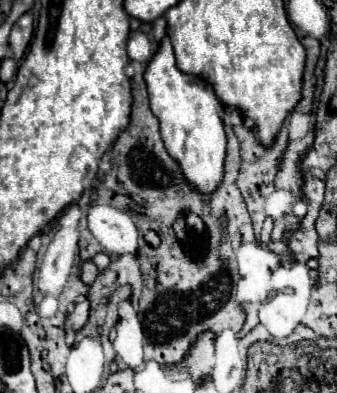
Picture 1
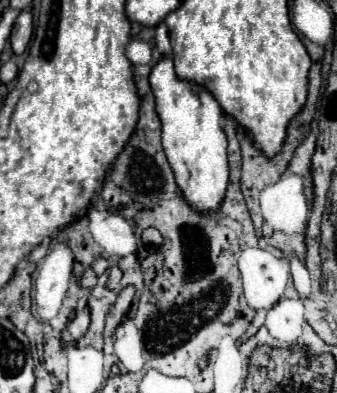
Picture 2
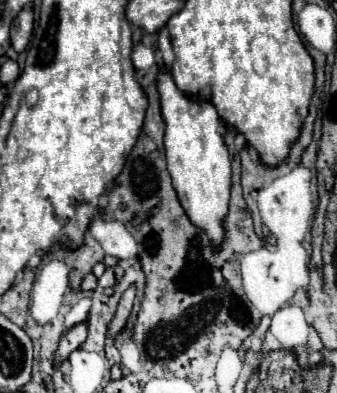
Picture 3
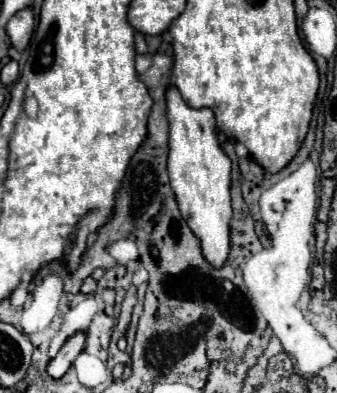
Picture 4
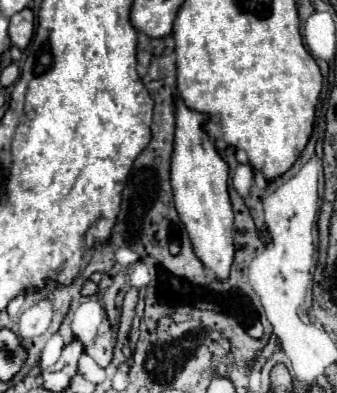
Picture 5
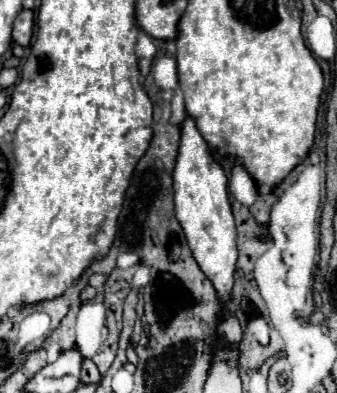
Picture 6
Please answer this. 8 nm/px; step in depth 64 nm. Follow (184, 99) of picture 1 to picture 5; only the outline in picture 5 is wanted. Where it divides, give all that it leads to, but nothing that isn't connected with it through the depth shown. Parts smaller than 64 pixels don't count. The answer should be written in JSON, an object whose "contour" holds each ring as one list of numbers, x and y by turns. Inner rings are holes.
{"contour":[[182,100,176,102,176,138,174,138,174,154,172,154,172,168,170,168,170,182,174,190,174,206,176,212,192,240,192,248,204,268,212,270,218,280,228,280,232,262,234,262,234,214,228,196,228,164,218,156,212,138,202,130,206,116,200,112,188,110]]}

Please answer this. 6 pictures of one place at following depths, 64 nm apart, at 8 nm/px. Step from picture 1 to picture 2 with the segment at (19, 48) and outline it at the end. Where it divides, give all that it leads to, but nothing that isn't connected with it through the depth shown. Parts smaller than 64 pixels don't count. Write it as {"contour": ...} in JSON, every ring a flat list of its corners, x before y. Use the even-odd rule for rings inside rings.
{"contour":[[28,8,28,10,20,12,20,16,16,18,16,24,12,26,10,44,12,44,12,50,16,56,26,50,30,38,32,38,32,12]]}

